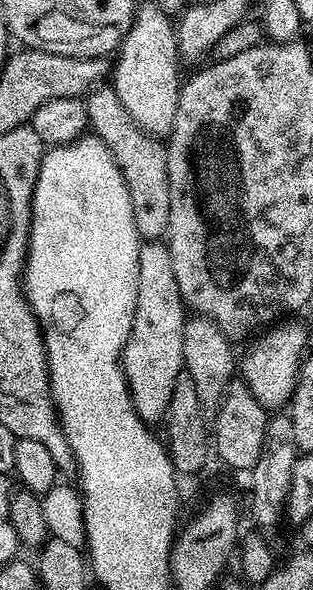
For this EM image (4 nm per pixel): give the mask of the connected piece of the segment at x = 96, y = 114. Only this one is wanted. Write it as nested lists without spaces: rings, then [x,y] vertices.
[[[98,89],[85,100],[87,121],[94,137],[102,138],[111,153],[111,161],[118,170],[127,190],[128,204],[140,239],[159,240],[167,233],[169,224],[169,172],[167,171],[167,148],[162,141],[147,137],[128,118],[121,108],[114,89]]]

